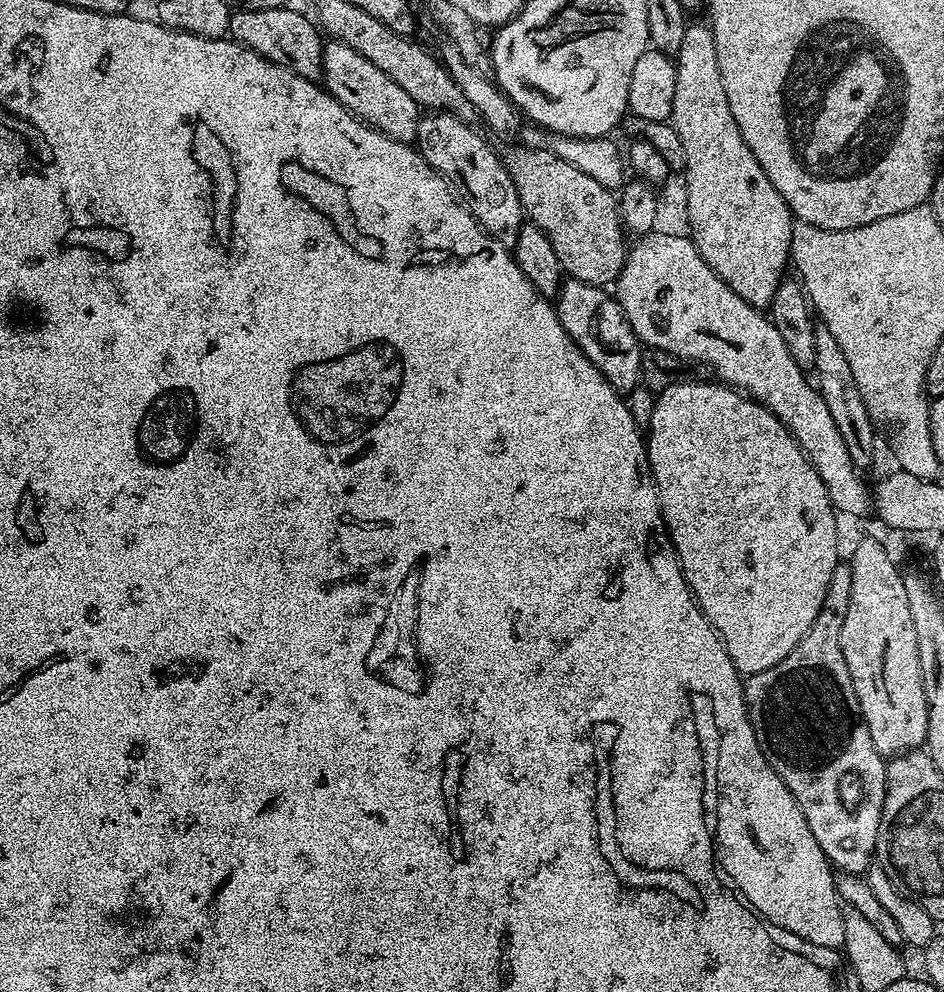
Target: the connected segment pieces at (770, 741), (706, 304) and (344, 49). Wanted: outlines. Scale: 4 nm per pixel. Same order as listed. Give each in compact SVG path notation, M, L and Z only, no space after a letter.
M848 562L838 563L834 566L834 574L830 574L830 586L826 590L822 610L798 646L794 646L782 662L770 666L770 670L747 677L743 685L746 710L754 726L758 746L778 778L786 782L790 794L794 794L822 854L833 869L864 874L874 863L888 770L885 757L875 748L863 718L839 641L842 622L850 604L850 592L851 566Z
M653 230L639 237L635 241L637 244L627 249L624 268L614 281L615 298L641 345L666 350L700 366L709 364L720 375L717 377L723 383L751 396L771 410L798 442L800 449L808 455L814 470L818 470L818 478L822 478L822 486L826 486L826 494L830 494L830 502L837 513L862 515L872 504L868 488L860 477L863 475L850 458L842 433L834 423L826 402L822 402L822 394L810 379L809 373L800 368L791 357L790 350L786 350L786 342L782 342L782 334L778 334L774 322L761 309L753 308L734 290L730 290L722 277L704 261L702 254L698 254L696 245L687 235L675 236L672 232L660 231Z
M329 39L324 45L323 87L342 105L347 112L353 112L359 120L363 120L370 128L376 128L391 140L403 144L412 144L418 134L418 122L422 115L420 105L386 74L386 70L378 70L370 58L362 58L358 50L346 46L340 40Z

